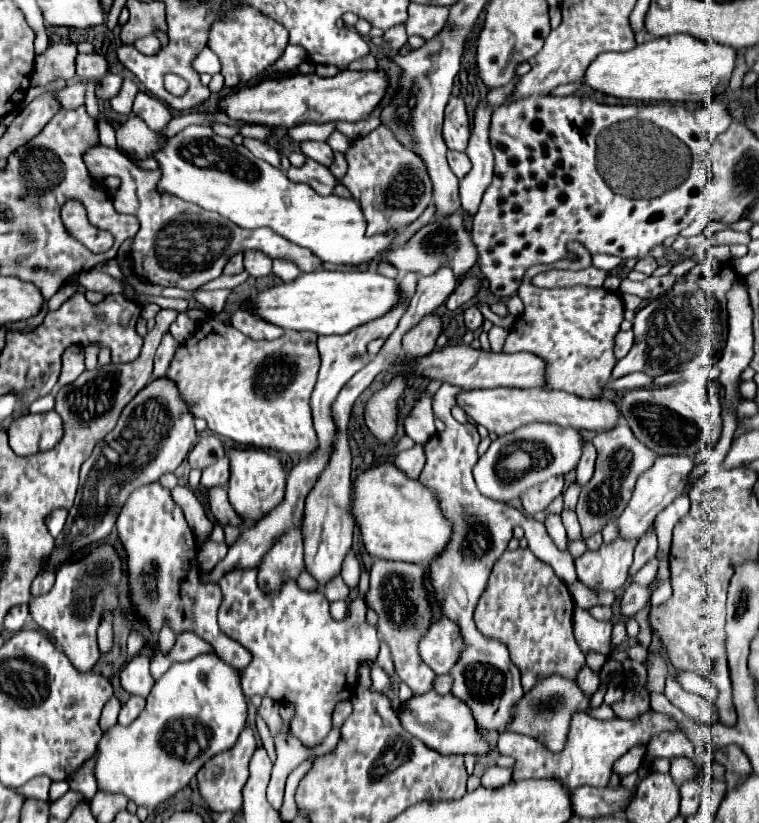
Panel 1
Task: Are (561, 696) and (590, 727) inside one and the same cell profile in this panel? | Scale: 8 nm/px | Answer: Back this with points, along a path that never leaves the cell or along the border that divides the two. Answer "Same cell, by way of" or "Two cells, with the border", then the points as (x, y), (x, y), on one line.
Two cells, with the border (559, 752), (565, 748), (567, 733), (570, 731), (571, 717), (575, 713), (587, 712), (594, 718), (603, 721), (613, 720), (617, 717)

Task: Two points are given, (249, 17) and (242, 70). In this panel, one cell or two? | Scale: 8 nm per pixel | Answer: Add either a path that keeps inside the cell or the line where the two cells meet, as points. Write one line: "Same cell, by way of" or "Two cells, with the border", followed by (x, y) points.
Same cell, by way of (245, 63)

